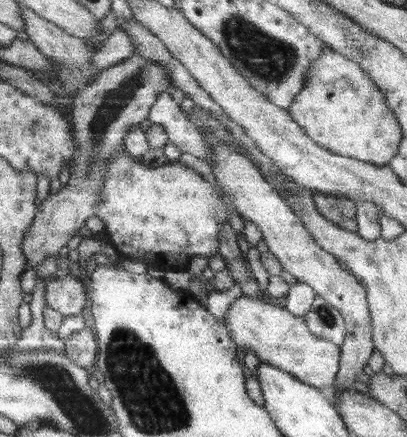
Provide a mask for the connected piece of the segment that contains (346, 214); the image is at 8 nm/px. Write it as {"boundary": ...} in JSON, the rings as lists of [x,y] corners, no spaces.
{"boundary":[[[314,193],[319,212],[331,222],[338,224],[349,232],[358,232],[358,205],[346,196]]]}

